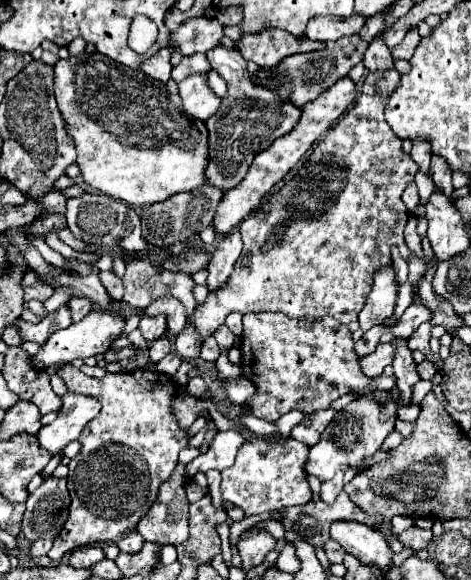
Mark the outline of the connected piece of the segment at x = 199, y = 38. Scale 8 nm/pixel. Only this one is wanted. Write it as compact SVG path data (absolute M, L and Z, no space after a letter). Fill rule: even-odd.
M189 18L181 24L179 30L171 32L171 46L179 46L185 56L195 52L207 52L219 46L223 30L225 26L217 18Z

